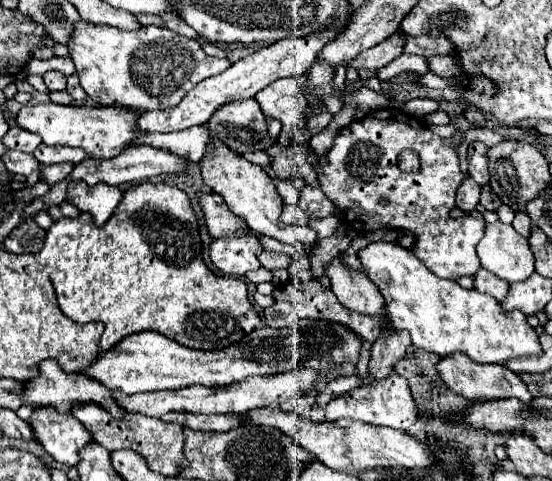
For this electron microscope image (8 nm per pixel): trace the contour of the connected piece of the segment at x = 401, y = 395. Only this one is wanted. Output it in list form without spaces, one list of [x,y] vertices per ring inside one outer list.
[[[393,373],[391,377],[387,377],[383,381],[371,381],[365,387],[359,387],[359,389],[353,389],[349,393],[343,393],[343,395],[335,397],[325,407],[325,417],[327,417],[327,421],[335,421],[337,417],[351,417],[351,419],[357,419],[357,421],[363,421],[363,423],[385,425],[385,427],[405,431],[413,423],[417,423],[419,411],[417,411],[415,399],[411,397],[407,381],[403,381],[403,377]]]

